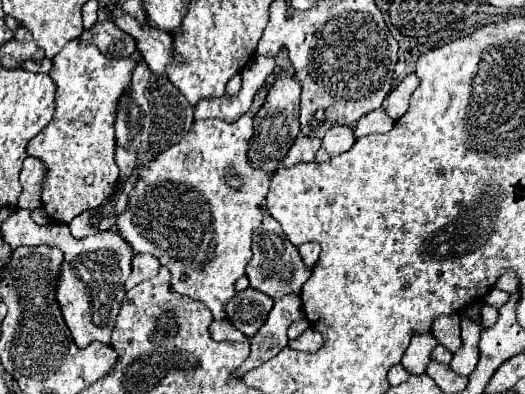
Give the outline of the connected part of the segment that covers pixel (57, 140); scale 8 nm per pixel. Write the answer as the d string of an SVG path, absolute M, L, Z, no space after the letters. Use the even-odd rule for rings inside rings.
M79 39L69 41L67 47L51 59L53 69L49 75L57 85L53 123L29 141L27 151L47 165L41 201L51 221L71 223L73 217L99 207L113 193L119 177L113 131L117 103L131 87L129 83L139 59L143 59L139 49L125 59L107 59L103 53L93 53L93 47Z

